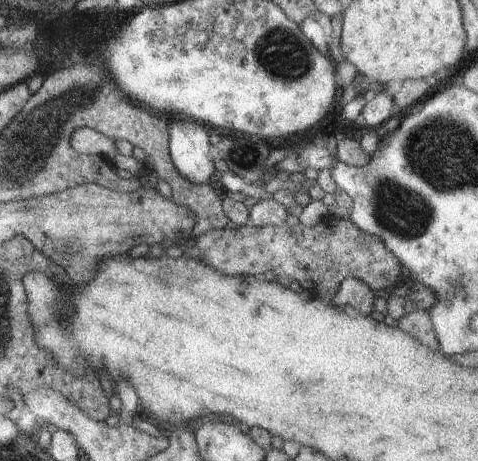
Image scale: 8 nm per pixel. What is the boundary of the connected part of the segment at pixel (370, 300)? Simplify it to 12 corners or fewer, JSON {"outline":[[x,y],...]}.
{"outline":[[341,281],[328,302],[353,307],[362,316],[374,311],[376,297],[363,281]]}

